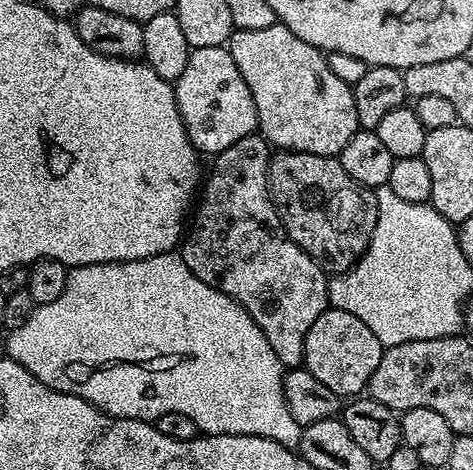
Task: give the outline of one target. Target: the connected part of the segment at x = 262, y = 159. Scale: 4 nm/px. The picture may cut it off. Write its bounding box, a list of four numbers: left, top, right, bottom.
[180,133,328,369]

